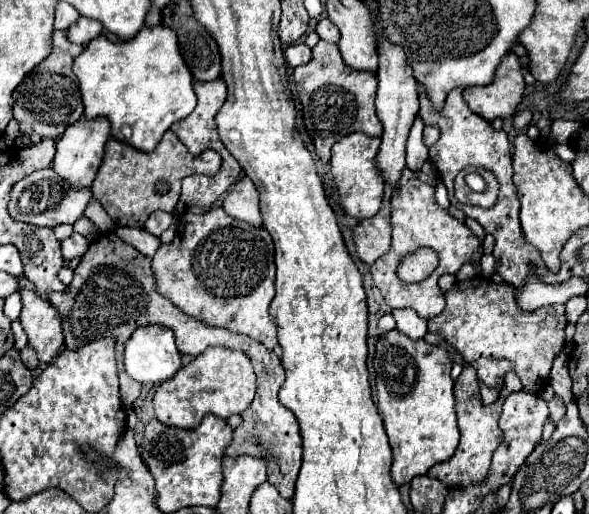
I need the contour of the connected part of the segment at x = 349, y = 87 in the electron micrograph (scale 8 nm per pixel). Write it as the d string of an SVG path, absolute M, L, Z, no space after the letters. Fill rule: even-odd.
M320 41L312 49L312 55L314 57L308 65L294 69L294 81L298 85L306 129L314 139L318 157L322 159L322 163L328 163L332 145L342 137L346 137L348 133L362 131L370 137L382 135L382 123L376 117L376 109L374 109L376 75L346 67L338 47L326 41Z

